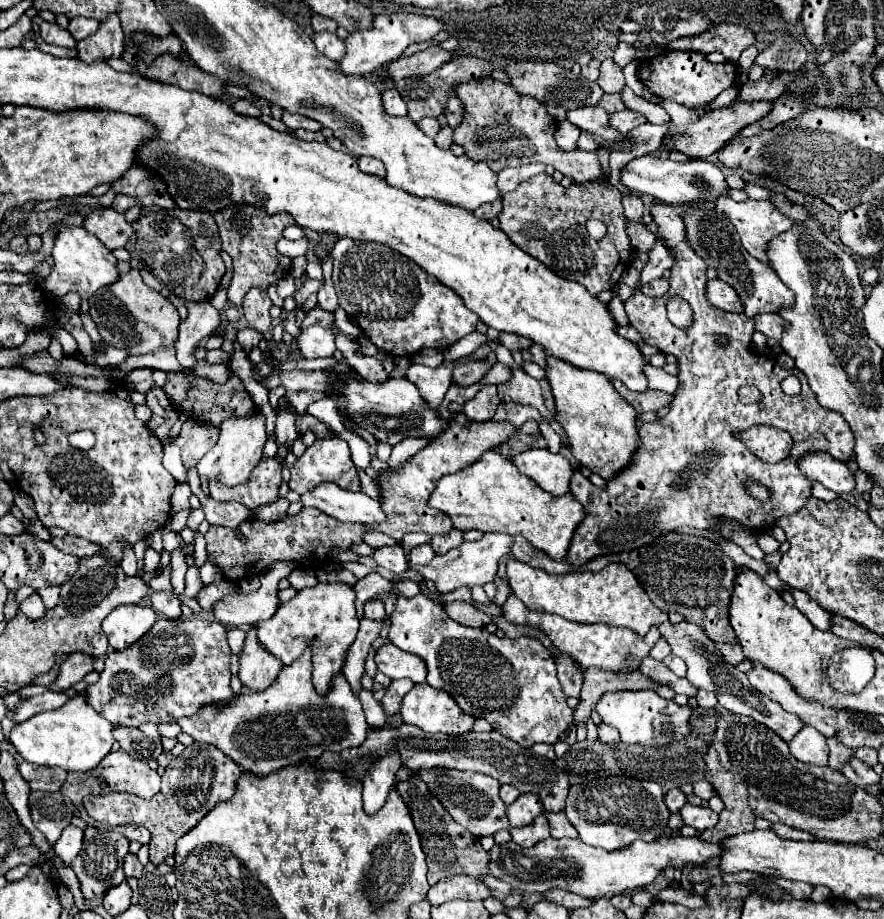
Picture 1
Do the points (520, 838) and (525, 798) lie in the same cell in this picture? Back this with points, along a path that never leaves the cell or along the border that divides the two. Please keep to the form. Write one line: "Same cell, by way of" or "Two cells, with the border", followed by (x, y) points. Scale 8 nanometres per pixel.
Two cells, with the border (509, 828), (527, 827), (528, 825), (531, 825), (533, 823), (533, 820), (536, 817), (538, 817), (538, 815), (543, 814)

